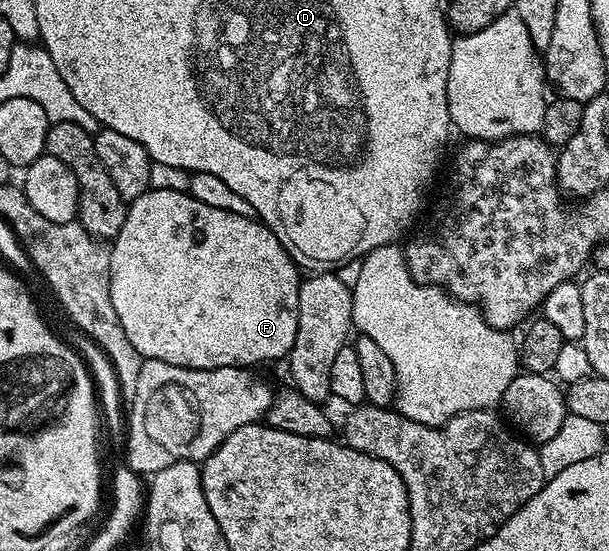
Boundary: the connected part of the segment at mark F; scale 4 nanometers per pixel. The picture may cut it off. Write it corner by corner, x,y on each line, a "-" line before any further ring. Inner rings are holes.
149,188
139,199
128,202
119,235
112,238
109,250
111,259
111,307
119,315
127,339
135,346
135,351
147,361
162,361
175,367
188,369
222,369
223,367
254,367
260,361
277,361
288,358
295,343
295,331
299,327
299,287
303,280
299,266
294,263
289,250
279,243
279,239
265,226
265,222
256,216
235,215
235,211
222,211
220,207
207,207
199,203
189,192
175,190
157,190

